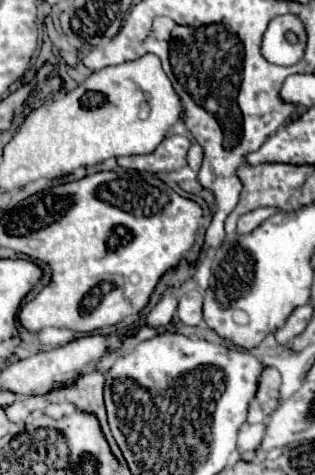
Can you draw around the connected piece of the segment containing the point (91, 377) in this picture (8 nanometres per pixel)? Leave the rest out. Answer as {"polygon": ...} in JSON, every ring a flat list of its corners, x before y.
{"polygon":[[99,371,85,373,85,377,81,377,81,381,77,381,77,385,73,385,73,389,61,389,59,391,59,403,73,403,79,411,95,415,99,419,101,431,103,431,109,447,113,449,115,439,113,439,113,435,109,431,107,417,105,417,103,375]]}

